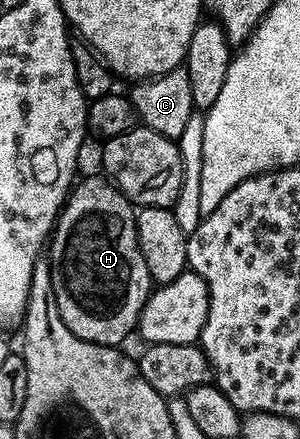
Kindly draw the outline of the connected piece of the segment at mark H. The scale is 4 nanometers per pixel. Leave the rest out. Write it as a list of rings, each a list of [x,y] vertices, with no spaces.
[[[98,174],[80,180],[72,185],[47,244],[55,302],[59,306],[63,322],[67,322],[67,326],[79,338],[96,344],[121,346],[128,338],[129,331],[132,333],[136,329],[137,319],[141,317],[145,300],[151,291],[147,262],[143,262],[143,254],[137,241],[135,208],[113,185],[113,181],[104,175]]]

